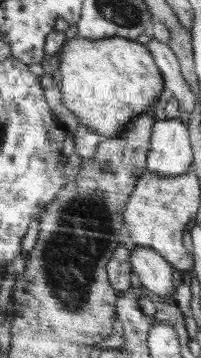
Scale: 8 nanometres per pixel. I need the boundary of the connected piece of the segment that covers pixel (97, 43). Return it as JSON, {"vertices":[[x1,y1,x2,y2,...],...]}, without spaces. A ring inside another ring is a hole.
{"vertices":[[124,37,66,41,58,52,62,103,78,116,79,124,104,138,126,132,132,121,148,112,162,93,162,74,151,51,136,40]]}

